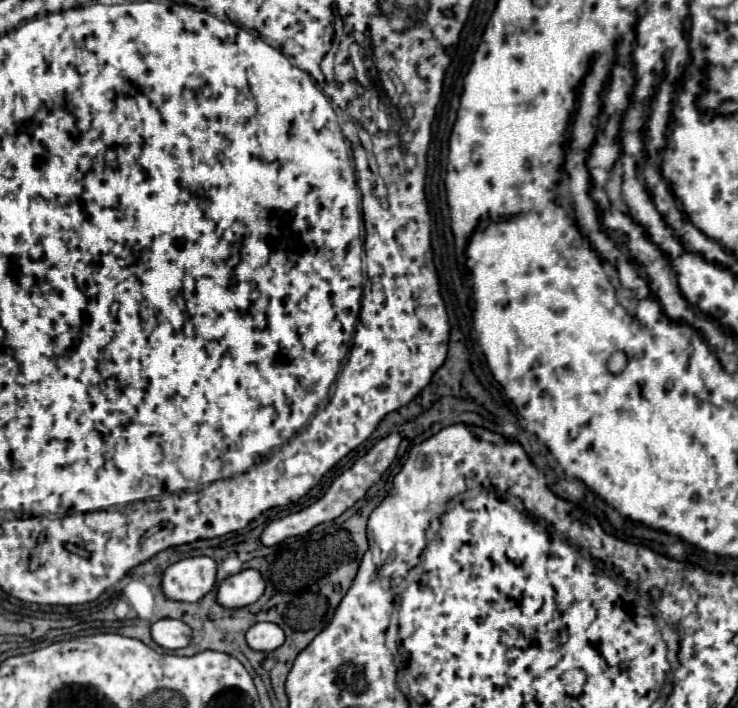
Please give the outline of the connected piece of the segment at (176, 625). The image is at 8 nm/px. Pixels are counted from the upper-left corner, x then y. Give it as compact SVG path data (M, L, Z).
M160 620L156 624L152 624L152 638L158 646L166 648L166 650L178 650L178 648L186 648L192 640L192 630L188 624L180 622L180 620Z

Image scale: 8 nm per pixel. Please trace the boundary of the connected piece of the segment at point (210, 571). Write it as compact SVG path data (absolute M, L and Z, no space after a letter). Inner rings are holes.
M207 556L184 558L162 576L162 590L170 600L198 602L216 585L217 564Z

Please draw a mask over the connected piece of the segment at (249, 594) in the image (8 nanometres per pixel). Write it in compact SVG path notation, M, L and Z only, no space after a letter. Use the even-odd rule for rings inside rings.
M248 568L242 570L240 574L228 576L220 588L218 588L218 602L226 608L242 608L254 604L260 596L262 590L266 588L266 582L258 570Z

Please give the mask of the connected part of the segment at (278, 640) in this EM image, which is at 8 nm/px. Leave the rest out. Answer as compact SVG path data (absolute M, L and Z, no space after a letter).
M260 622L260 624L254 624L246 632L246 640L248 640L250 648L254 648L254 650L272 652L278 646L282 646L286 636L280 626L274 626L274 622Z

